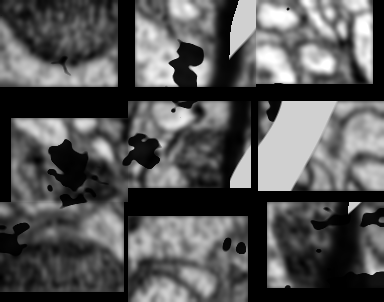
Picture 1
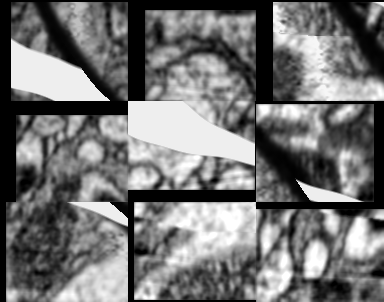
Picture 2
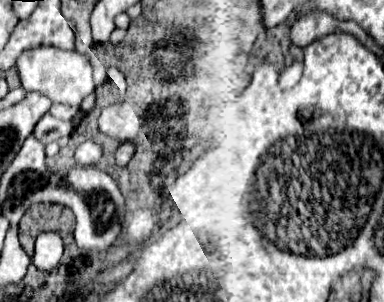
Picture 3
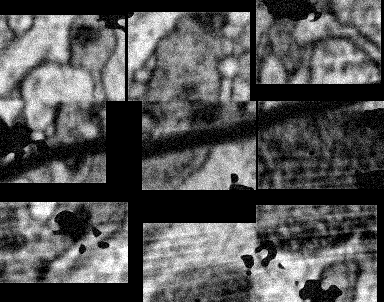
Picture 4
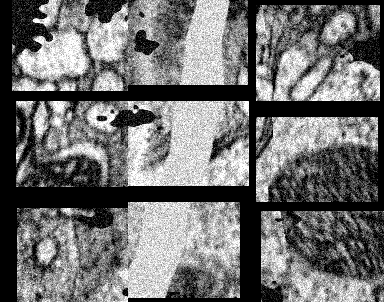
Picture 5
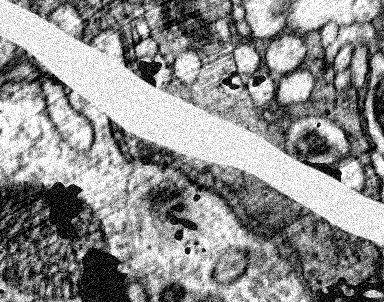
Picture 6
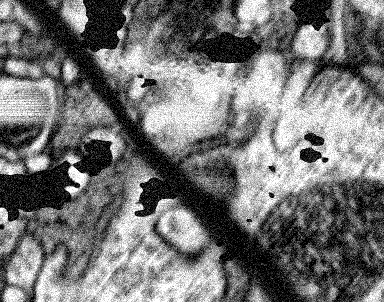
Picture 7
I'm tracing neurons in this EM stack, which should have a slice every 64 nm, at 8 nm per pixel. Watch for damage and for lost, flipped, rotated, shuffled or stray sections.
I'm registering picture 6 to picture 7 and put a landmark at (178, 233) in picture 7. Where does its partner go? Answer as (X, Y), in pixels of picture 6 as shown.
(229, 273)

